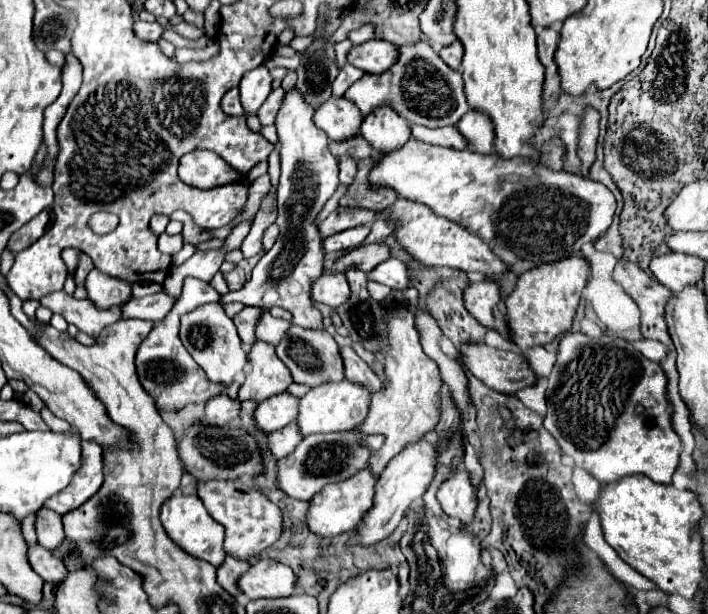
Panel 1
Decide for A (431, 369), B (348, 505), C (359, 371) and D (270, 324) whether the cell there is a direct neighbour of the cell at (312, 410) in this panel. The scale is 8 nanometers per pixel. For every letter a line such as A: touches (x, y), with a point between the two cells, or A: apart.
A: touches (366, 413)
B: apart
C: touches (359, 384)
D: apart

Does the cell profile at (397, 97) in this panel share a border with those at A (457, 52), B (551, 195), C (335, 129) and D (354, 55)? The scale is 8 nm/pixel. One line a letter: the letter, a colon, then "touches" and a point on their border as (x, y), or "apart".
A: touches (447, 63)
B: touches (432, 127)
C: touches (355, 105)
D: touches (389, 68)

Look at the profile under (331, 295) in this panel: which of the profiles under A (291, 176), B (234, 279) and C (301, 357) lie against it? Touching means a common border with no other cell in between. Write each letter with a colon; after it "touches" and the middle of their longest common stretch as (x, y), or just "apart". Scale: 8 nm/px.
A: touches (311, 288)
B: apart
C: apart

